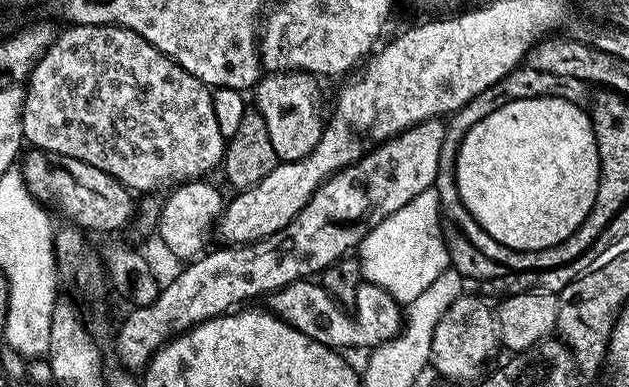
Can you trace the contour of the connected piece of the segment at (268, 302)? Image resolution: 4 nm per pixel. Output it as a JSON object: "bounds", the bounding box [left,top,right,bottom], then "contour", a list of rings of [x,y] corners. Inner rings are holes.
{"bounds":[265,279,403,351],"contour":[[[311,279],[281,287],[280,290],[266,296],[265,305],[278,319],[298,329],[304,336],[340,351],[346,349],[345,347],[375,348],[393,339],[403,322],[403,311],[397,300],[374,283],[364,281],[357,289],[354,316],[346,312],[320,282]],[[355,316],[357,321],[353,319]]]}

